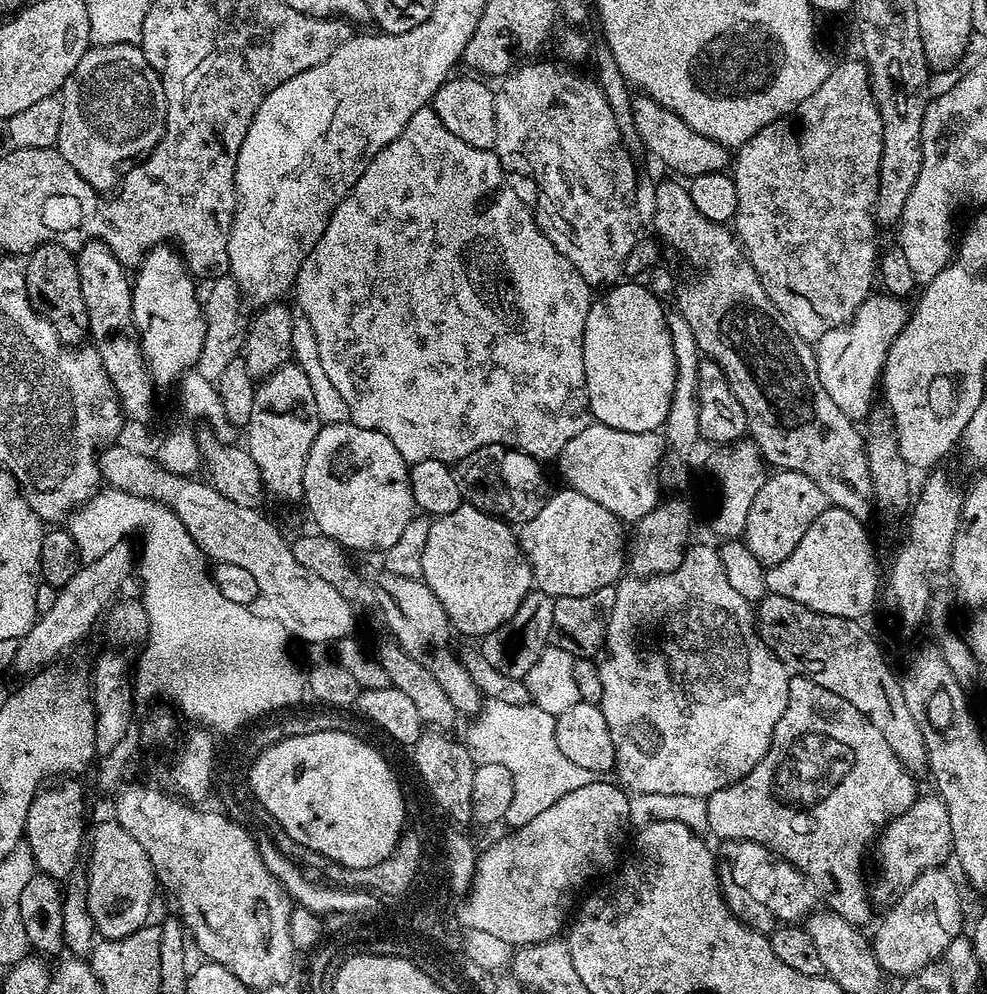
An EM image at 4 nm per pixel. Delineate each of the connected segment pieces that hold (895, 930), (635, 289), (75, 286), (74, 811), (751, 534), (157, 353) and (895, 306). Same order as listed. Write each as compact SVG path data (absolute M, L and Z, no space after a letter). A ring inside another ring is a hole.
M944 866L925 868L908 888L895 897L888 909L890 910L885 914L884 921L876 928L876 941L873 939L870 945L877 962L889 977L907 978L915 972L921 972L927 964L943 955L948 948L948 941L961 935L963 929L960 928L964 924L964 904L960 901L960 888ZM927 912L932 916L948 916L948 920L923 920L920 916Z
M638 282L617 283L609 287L604 297L593 299L584 331L584 365L588 405L595 423L627 432L654 432L663 429L670 414L670 402L676 381L674 346L670 342L666 308L657 300L651 287Z
M60 242L39 244L27 253L28 264L23 265L24 290L33 308L57 331L58 338L65 346L76 346L85 339L88 331L86 302L82 302L82 282L78 282L78 266L75 255L67 252ZM80 340L80 341L79 341ZM72 344L72 345L71 345Z
M56 784L53 788L45 787L37 793L28 811L28 827L26 842L32 857L36 859L37 869L45 876L62 880L78 867L76 860L80 856L80 847L86 844L86 828L84 832L84 788L80 784Z
M783 470L772 473L754 495L754 502L750 505L742 535L742 541L750 550L750 554L754 554L754 558L761 560L765 566L790 558L798 542L802 542L806 530L810 530L818 514L822 514L830 504L815 481L806 474Z
M168 246L151 249L140 263L132 284L132 309L136 329L140 332L140 345L145 360L161 385L170 383L176 375L177 379L185 369L195 365L196 359L200 357L200 342L204 338L204 310L201 297L196 297L197 281L188 271L179 251L172 249L171 252L170 249Z
M872 294L864 299L856 307L856 312L847 324L838 326L834 330L826 330L826 334L822 334L822 338L815 341L814 344L816 369L818 370L818 378L822 382L822 390L826 390L826 394L830 396L834 406L838 406L838 410L842 410L842 414L846 414L855 422L867 421L874 408L872 395L875 392L877 395L880 374L884 366L884 356L888 352L890 343L889 337L887 335L884 337L880 332L888 332L887 334L901 332L910 315L909 305L904 305L903 299L891 294L876 295Z

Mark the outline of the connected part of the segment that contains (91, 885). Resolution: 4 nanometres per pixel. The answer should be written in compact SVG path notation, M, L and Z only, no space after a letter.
M115 819L104 820L96 829L91 829L92 861L86 864L88 871L88 906L95 924L95 931L105 940L120 940L134 934L149 923L152 899L158 889L158 873L152 867L152 859L142 850L142 846Z

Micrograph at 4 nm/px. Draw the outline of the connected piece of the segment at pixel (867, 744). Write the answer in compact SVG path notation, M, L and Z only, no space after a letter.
M793 675L788 682L788 705L782 714L782 718L778 718L778 726L774 726L772 731L772 745L768 747L766 755L760 759L758 766L754 766L754 770L750 770L750 774L746 774L730 786L726 786L712 796L707 797L709 808L708 827L712 832L721 832L722 835L728 836L724 838L753 840L768 849L768 851L775 852L780 859L787 862L787 864L794 865L799 872L804 873L813 889L818 890L823 903L824 900L828 903L825 905L831 911L836 912L850 924L863 926L862 924L871 918L872 908L874 908L873 903L870 901L869 889L866 886L864 889L864 876L860 873L864 868L864 851L867 850L868 843L872 840L872 835L874 835L874 840L878 830L883 829L889 820L893 820L895 816L901 816L907 808L916 803L918 791L916 792L916 784L912 781L912 778L914 778L913 773L904 767L903 762L895 756L894 750L890 750L890 746L886 744L886 738L882 738L879 730L870 723L867 716L859 708L841 700L838 694L818 686L810 677Z

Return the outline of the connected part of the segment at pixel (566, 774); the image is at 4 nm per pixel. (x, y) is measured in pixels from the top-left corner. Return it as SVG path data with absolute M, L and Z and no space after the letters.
M487 699L484 704L470 728L466 745L476 763L504 765L514 778L514 795L503 819L509 827L532 821L566 794L595 783L594 772L575 765L561 753L554 716L530 702L514 706Z

